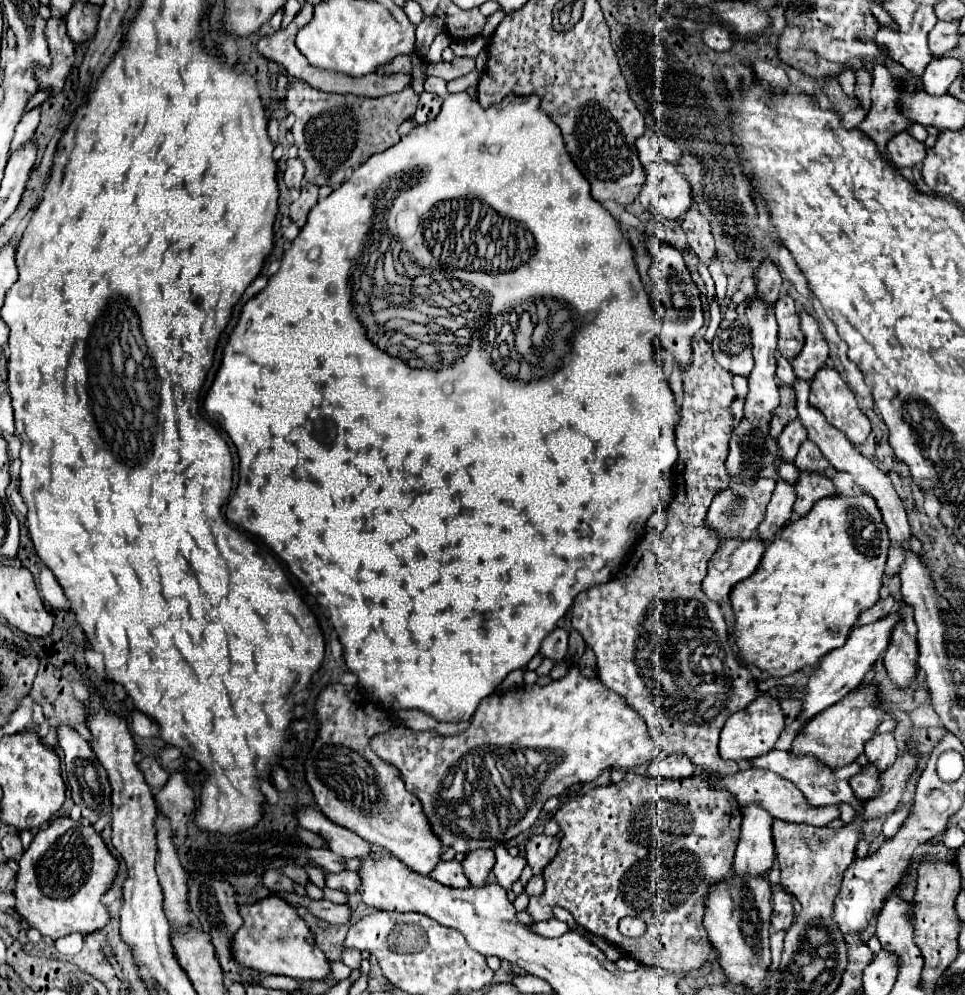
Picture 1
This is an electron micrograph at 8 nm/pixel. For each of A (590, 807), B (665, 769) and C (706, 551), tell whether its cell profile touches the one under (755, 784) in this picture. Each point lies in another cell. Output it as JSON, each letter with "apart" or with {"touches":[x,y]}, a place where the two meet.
{"A":{"touches":[730,793]},"B":"apart","C":{"touches":[728,776]}}

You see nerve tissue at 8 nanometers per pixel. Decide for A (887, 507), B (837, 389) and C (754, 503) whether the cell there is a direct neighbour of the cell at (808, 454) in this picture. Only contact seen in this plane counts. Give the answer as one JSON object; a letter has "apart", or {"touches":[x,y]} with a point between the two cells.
{"A":{"touches":[823,455]},"B":"apart","C":"apart"}

